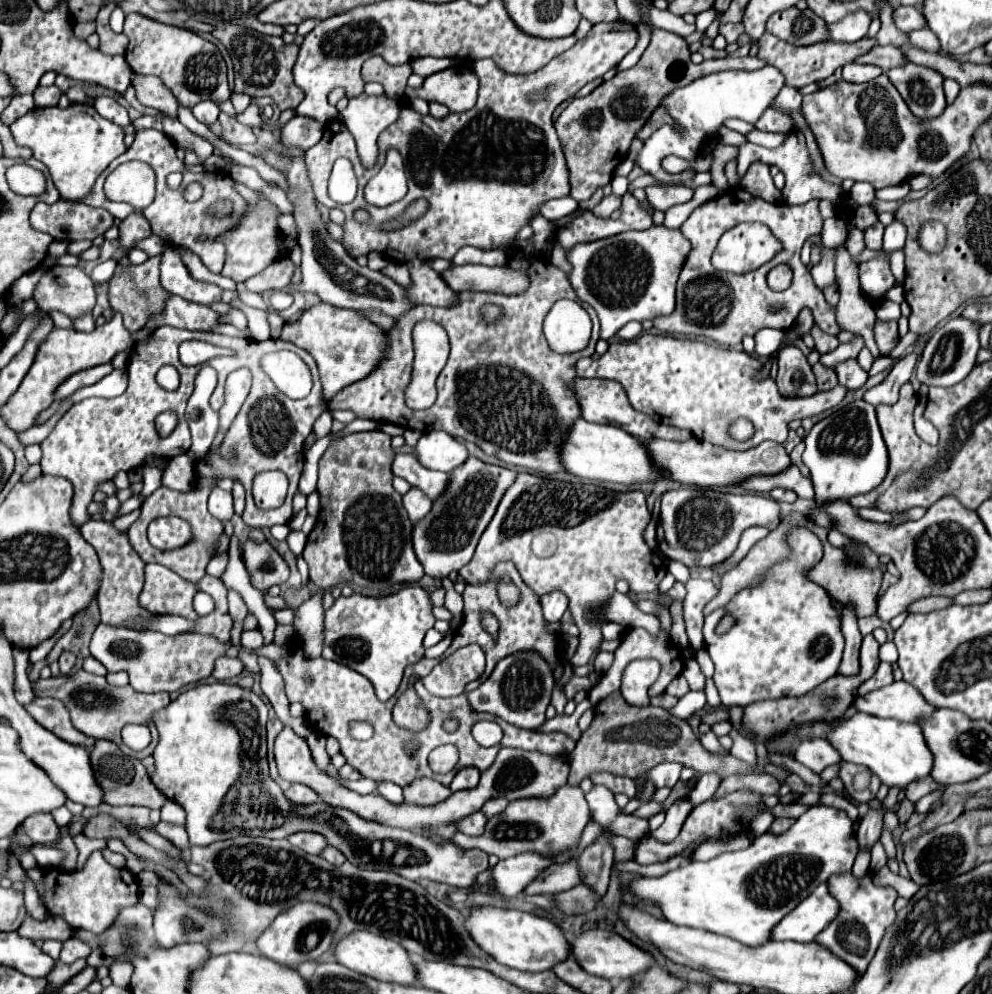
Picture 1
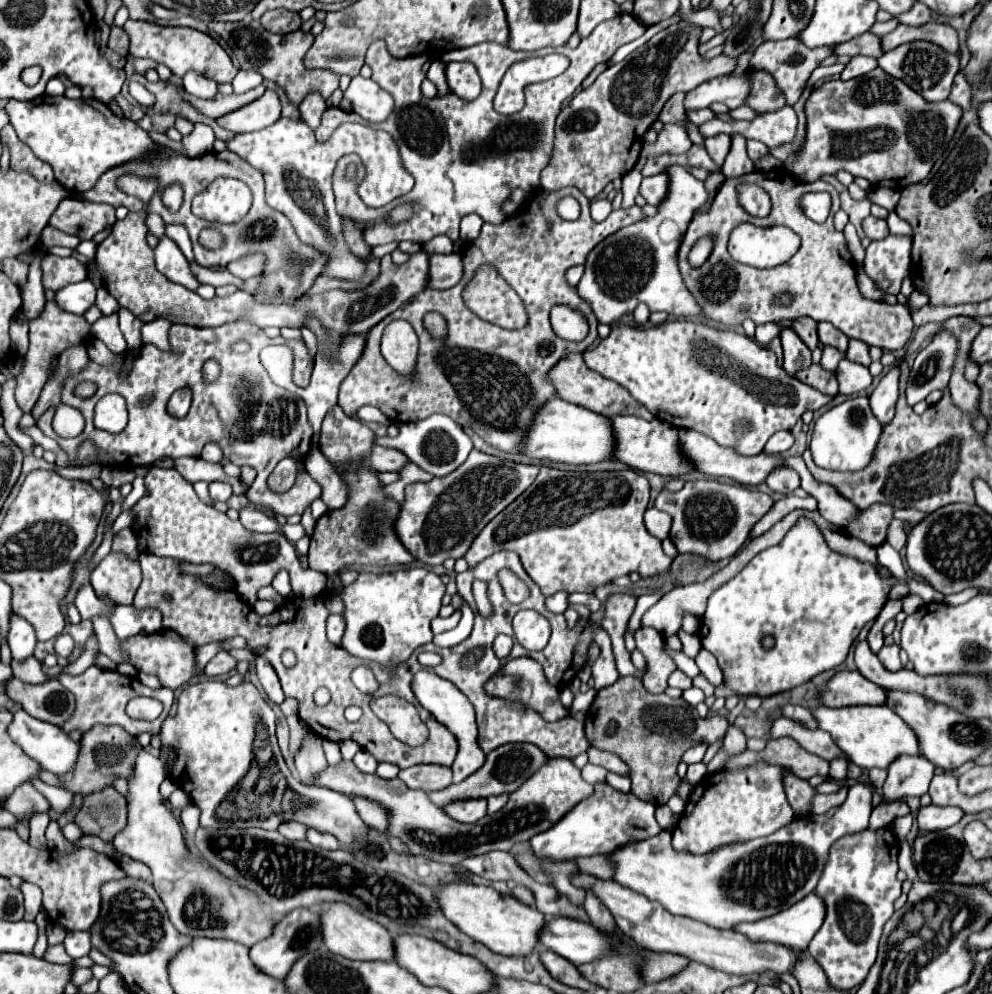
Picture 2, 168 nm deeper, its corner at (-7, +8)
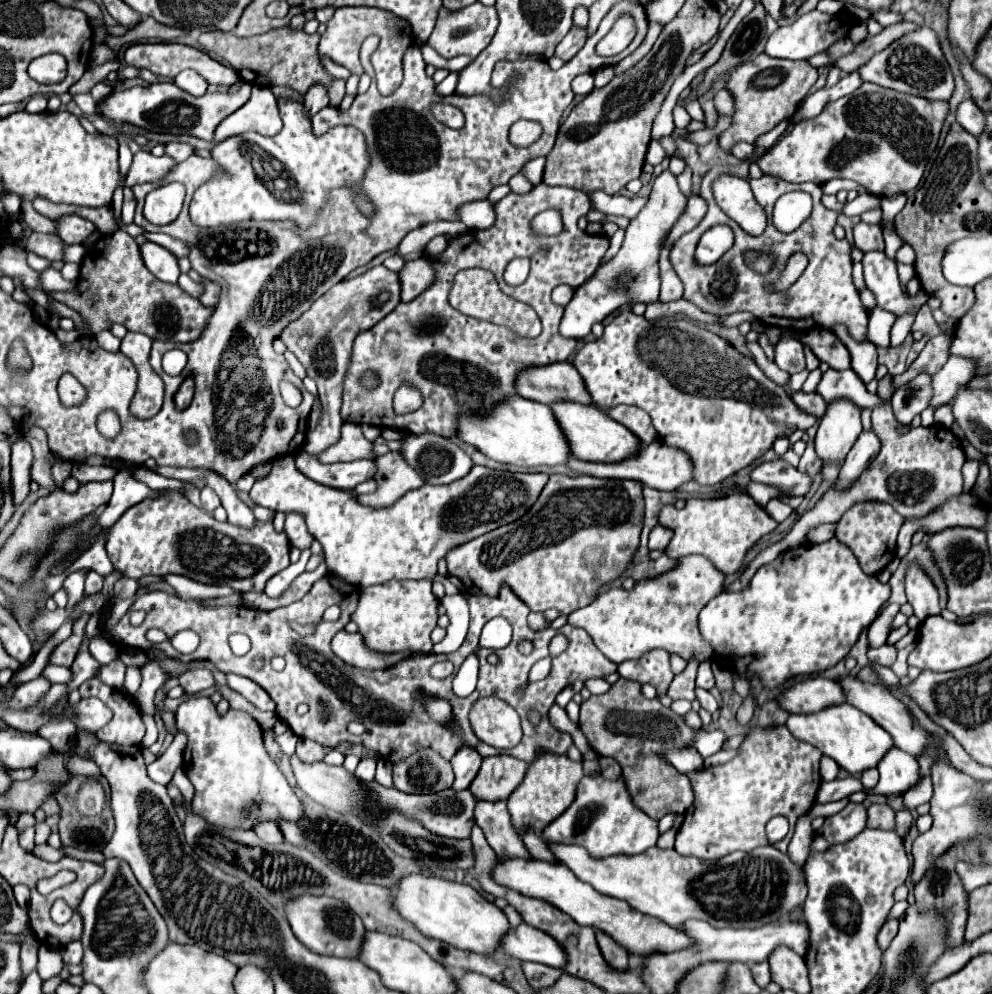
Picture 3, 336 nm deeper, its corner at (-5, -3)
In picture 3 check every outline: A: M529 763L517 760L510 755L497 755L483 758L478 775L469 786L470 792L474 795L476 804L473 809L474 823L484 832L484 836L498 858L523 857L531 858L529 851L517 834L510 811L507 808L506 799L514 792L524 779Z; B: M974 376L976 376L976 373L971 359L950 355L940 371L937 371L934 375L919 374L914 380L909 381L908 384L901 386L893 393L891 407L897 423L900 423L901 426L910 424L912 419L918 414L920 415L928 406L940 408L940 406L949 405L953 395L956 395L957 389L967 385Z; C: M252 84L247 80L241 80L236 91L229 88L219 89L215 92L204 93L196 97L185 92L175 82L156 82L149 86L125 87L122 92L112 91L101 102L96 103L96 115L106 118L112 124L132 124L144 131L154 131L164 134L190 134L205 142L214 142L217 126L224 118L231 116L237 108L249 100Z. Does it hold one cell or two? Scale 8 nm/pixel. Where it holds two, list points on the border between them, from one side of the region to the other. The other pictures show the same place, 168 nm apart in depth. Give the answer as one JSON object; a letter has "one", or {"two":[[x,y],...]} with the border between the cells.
{"A":{"two":[[475,799],[490,800],[505,800]]},"B":{"two":[[931,375],[931,390],[929,405]]},"C":"one"}

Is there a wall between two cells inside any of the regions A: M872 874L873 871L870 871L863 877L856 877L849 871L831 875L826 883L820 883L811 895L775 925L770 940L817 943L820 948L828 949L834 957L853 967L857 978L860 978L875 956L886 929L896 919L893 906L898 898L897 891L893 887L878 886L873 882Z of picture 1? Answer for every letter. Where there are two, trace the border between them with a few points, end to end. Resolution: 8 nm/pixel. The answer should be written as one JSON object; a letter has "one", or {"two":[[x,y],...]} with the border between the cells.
{"A":{"two":[[826,882],[828,892],[838,902],[838,911],[829,924],[814,938],[814,941]]}}

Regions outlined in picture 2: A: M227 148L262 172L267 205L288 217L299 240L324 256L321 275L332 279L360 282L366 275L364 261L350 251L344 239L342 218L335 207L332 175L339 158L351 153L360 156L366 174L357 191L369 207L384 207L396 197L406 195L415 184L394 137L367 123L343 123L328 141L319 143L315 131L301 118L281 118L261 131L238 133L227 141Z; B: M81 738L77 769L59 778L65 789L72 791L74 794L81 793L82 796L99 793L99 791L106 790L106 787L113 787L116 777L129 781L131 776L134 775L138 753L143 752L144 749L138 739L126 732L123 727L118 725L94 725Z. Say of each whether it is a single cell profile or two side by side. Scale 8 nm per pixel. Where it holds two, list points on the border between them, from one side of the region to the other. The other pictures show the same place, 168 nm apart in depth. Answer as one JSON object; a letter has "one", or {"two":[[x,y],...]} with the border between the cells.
{"A":"one","B":"one"}

